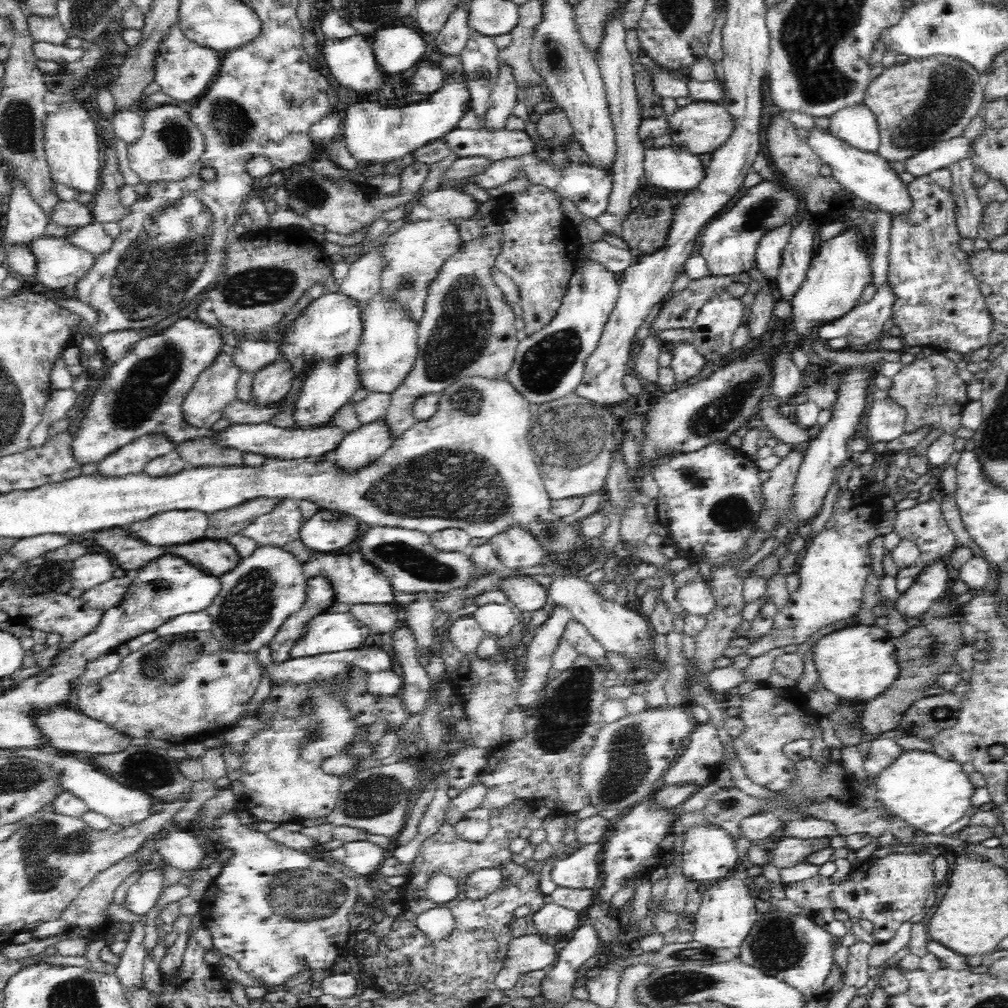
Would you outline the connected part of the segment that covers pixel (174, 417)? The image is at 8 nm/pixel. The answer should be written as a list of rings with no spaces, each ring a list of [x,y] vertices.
[[[178,320],[166,332],[141,339],[136,342],[129,352],[126,352],[118,362],[114,362],[107,371],[99,374],[100,387],[95,390],[90,400],[90,405],[85,411],[85,416],[80,420],[80,426],[72,434],[70,442],[70,457],[78,465],[96,464],[108,456],[118,452],[123,446],[142,437],[156,437],[164,435],[176,446],[188,441],[204,438],[212,434],[213,429],[192,426],[183,413],[182,405],[186,395],[192,390],[198,375],[210,362],[218,356],[223,346],[222,338],[216,329],[200,321]]]

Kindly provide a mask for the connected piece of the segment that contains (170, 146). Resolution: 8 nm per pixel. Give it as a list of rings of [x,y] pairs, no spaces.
[[[170,105],[150,106],[143,112],[144,130],[138,142],[128,146],[129,166],[142,183],[186,180],[205,151],[204,135],[192,122],[188,110]]]

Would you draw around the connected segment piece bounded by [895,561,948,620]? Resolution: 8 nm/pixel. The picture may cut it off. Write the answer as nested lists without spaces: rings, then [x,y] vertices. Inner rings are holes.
[[[942,561],[932,566],[918,576],[911,589],[902,592],[895,602],[896,613],[906,618],[921,618],[921,616],[938,601],[946,591],[948,571],[946,562]]]

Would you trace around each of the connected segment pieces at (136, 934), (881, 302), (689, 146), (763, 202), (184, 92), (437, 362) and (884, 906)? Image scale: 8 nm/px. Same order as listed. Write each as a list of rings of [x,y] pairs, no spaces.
[[[144,922],[134,923],[133,931],[126,940],[127,947],[123,950],[121,962],[115,971],[118,983],[126,990],[140,990],[144,988],[144,962],[147,953],[144,947]]]
[[[888,285],[882,287],[876,292],[873,299],[867,303],[860,302],[854,310],[851,310],[837,321],[831,322],[828,326],[824,326],[820,330],[820,337],[826,341],[834,338],[846,338],[849,343],[849,350],[856,350],[856,352],[872,351],[870,346],[874,346],[874,342],[878,342],[882,332],[885,332],[884,324],[890,318],[890,308],[894,304],[894,295],[892,295],[892,291],[888,287]]]
[[[692,101],[687,106],[677,107],[672,114],[664,114],[664,119],[666,119],[666,131],[672,145],[686,149],[694,156],[710,154],[722,142],[726,142],[730,132],[734,130],[732,117],[726,107],[712,101]]]
[[[779,179],[761,181],[744,195],[733,208],[718,214],[718,217],[700,236],[702,257],[708,261],[710,275],[720,277],[737,276],[756,266],[756,251],[762,236],[780,224],[790,222],[798,210],[799,200],[788,191]]]
[[[176,18],[174,24],[170,24],[168,30],[162,32],[162,38],[158,38],[150,65],[154,69],[153,81],[162,88],[162,94],[170,96],[174,104],[182,104],[200,100],[200,96],[207,93],[210,85],[217,79],[216,76],[219,76],[220,56],[217,50],[188,38],[180,26],[179,18]]]
[[[494,200],[480,203],[479,210],[483,215],[487,235],[485,238],[471,241],[466,244],[464,250],[459,250],[448,258],[442,266],[438,278],[429,286],[429,295],[426,299],[425,313],[417,328],[416,358],[412,370],[406,375],[404,382],[391,393],[390,406],[385,414],[384,423],[390,433],[390,443],[401,440],[401,436],[407,433],[417,420],[412,416],[412,408],[417,398],[430,393],[439,393],[444,388],[456,382],[458,378],[466,374],[481,374],[482,376],[503,376],[510,368],[512,356],[514,356],[519,341],[515,337],[517,330],[514,326],[514,313],[510,308],[503,292],[494,285],[490,278],[490,270],[495,267],[495,259],[499,254],[500,230],[491,221],[491,211],[495,206]]]
[[[888,854],[883,858],[870,857],[862,866],[852,869],[847,877],[842,882],[833,882],[830,877],[820,875],[819,873],[809,879],[788,883],[785,886],[785,894],[792,902],[803,909],[811,909],[814,913],[824,908],[830,910],[844,910],[849,916],[853,916],[854,921],[862,918],[862,920],[870,920],[873,926],[871,935],[877,940],[876,944],[888,942],[900,928],[903,922],[907,922],[914,916],[920,913],[925,908],[926,898],[933,888],[933,859],[930,854]]]

